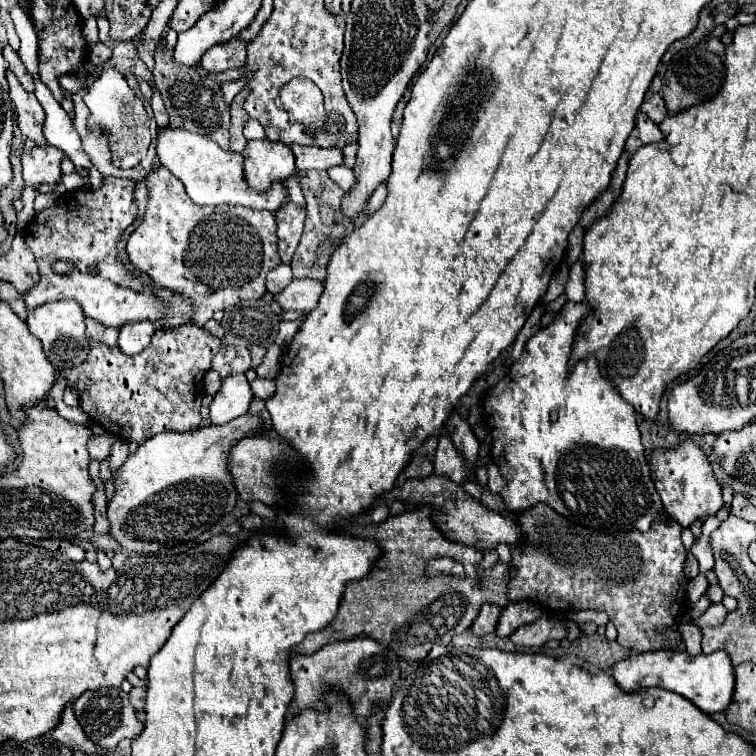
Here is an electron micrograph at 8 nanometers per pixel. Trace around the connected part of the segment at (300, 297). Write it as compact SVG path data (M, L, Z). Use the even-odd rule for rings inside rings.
M293 279L281 293L275 295L275 301L285 309L293 309L293 311L301 311L301 313L309 313L313 311L313 307L317 305L317 299L323 291L323 281L317 279Z

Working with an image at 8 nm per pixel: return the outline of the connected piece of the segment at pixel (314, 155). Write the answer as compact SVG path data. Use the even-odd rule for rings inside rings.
M291 145L295 155L297 169L329 169L333 165L343 165L343 149L321 149L321 147L303 147Z

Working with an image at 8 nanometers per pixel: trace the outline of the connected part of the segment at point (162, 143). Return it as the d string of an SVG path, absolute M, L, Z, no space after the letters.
M165 129L159 131L157 139L157 159L163 167L173 171L177 179L183 181L187 195L197 205L243 205L257 211L275 213L279 207L289 203L289 193L281 181L271 183L267 191L253 191L245 181L243 171L243 155L221 149L215 141L181 129Z

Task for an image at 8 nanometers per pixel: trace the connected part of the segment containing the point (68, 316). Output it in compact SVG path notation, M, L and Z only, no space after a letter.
M69 299L69 301L45 303L45 305L29 311L27 327L43 343L43 351L45 351L47 359L57 369L71 369L75 365L81 365L87 359L89 339L85 335L85 315L77 301Z

